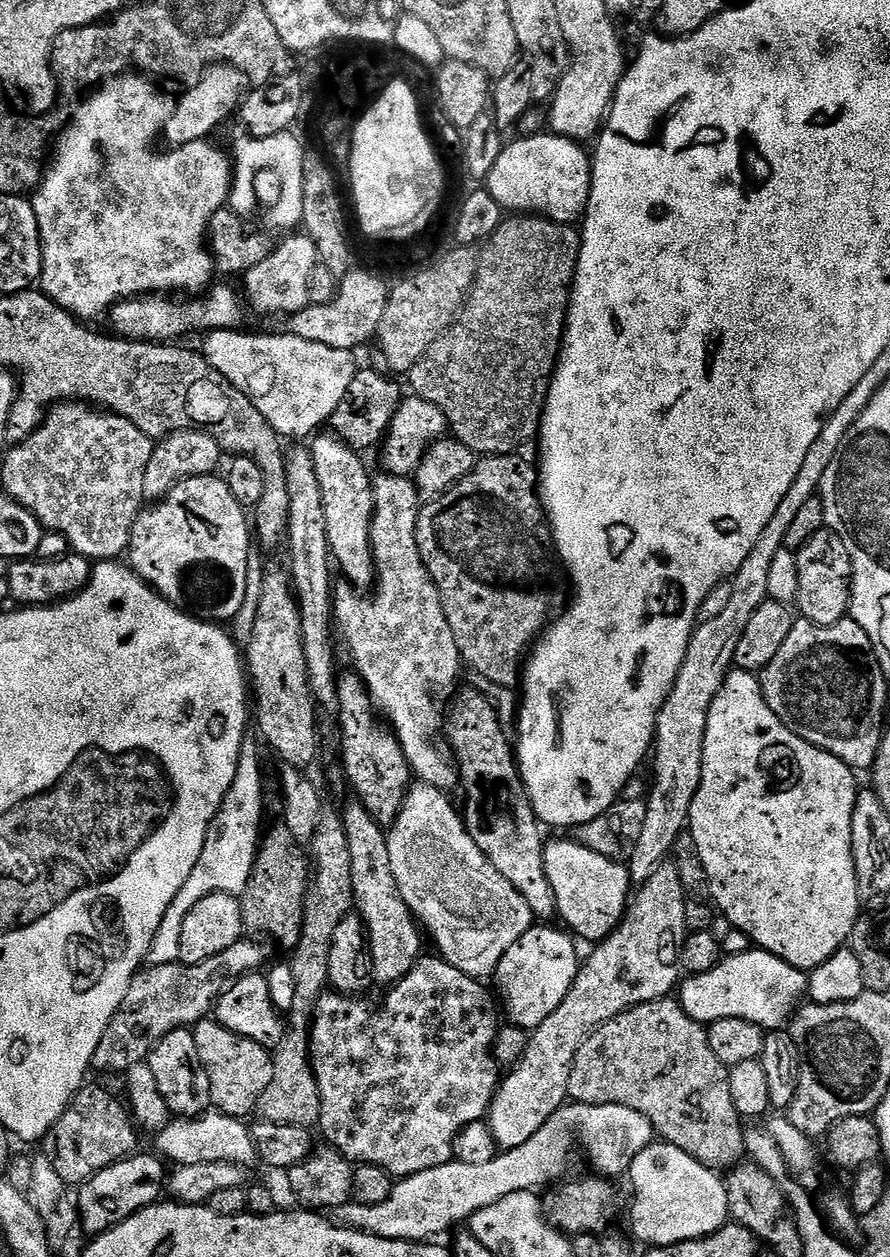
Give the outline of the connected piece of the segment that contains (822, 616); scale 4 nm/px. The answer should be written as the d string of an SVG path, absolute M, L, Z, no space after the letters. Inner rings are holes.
M827 530L814 534L814 538L799 548L796 552L798 562L798 594L795 607L800 608L799 615L811 624L818 626L834 626L834 622L845 619L849 615L852 602L852 559L846 550L846 542L836 532Z

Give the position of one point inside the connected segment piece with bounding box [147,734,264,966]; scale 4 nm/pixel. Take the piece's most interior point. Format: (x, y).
(225, 863)

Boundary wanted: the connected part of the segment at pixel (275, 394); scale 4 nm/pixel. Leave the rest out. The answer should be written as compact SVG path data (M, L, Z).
M212 330L203 337L202 355L254 402L258 414L282 438L311 437L320 430L315 428L323 424L325 427L331 421L338 402L346 398L346 390L350 390L350 382L354 382L358 371L357 353L351 348L324 346L322 342L283 335L247 336L244 330Z

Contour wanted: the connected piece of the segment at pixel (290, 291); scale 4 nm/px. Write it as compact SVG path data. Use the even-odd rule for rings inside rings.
M307 234L292 236L289 240L277 243L272 252L258 266L254 266L242 277L243 295L249 309L261 312L264 316L284 316L291 318L295 312L307 308L310 298L310 276L317 264L315 243Z

